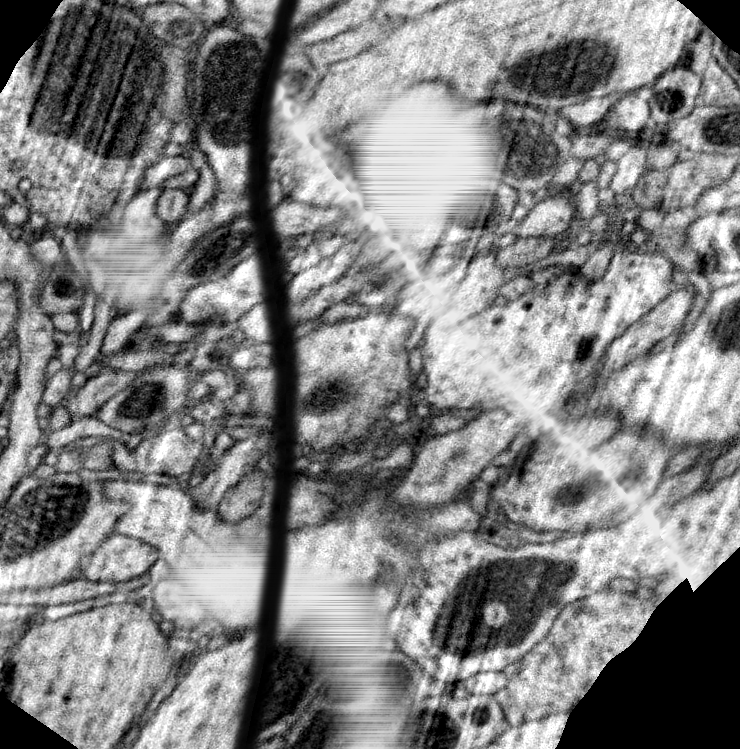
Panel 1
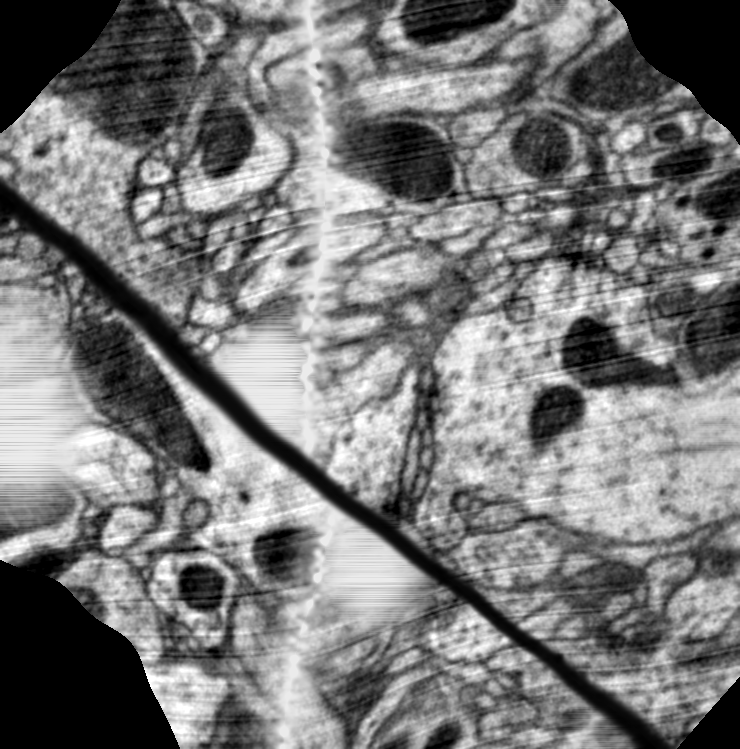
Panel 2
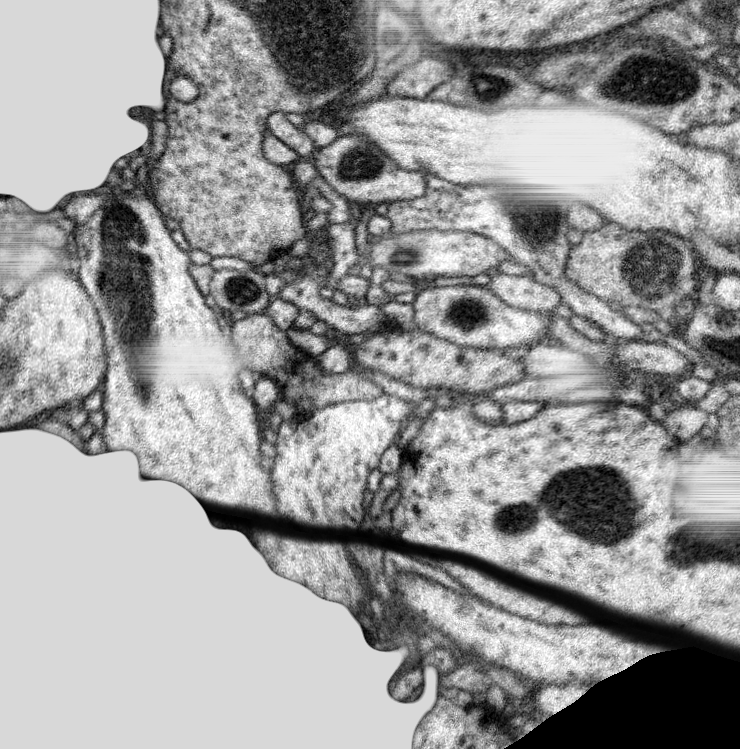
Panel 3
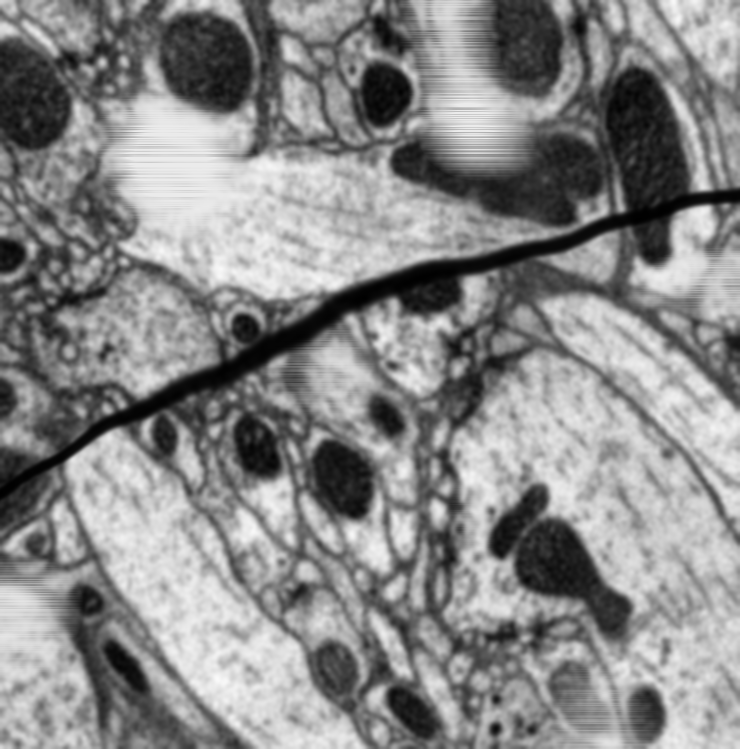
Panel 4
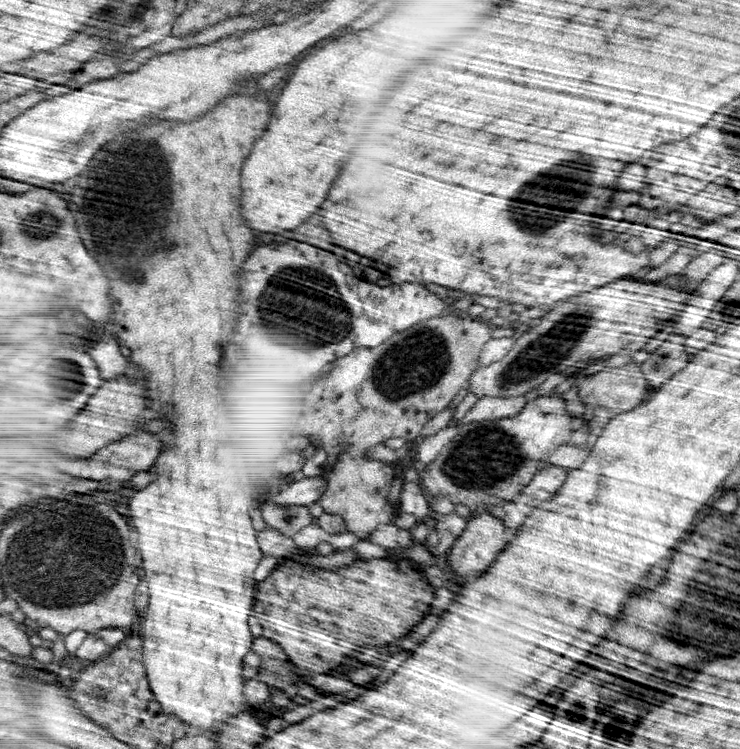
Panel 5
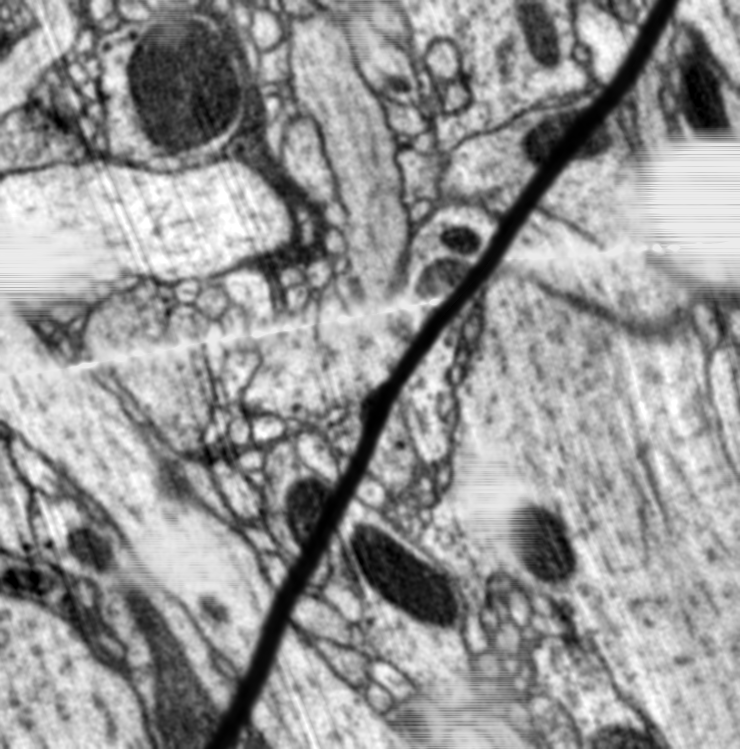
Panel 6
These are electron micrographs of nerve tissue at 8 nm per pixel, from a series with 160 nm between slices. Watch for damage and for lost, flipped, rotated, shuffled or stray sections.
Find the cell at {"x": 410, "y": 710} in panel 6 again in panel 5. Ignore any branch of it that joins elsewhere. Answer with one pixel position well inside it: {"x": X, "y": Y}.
{"x": 737, "y": 306}

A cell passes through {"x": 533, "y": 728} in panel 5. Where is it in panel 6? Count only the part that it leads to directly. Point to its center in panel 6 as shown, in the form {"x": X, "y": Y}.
{"x": 40, "y": 476}

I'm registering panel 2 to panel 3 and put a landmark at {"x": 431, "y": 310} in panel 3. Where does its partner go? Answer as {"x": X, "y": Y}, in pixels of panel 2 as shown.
{"x": 376, "y": 286}

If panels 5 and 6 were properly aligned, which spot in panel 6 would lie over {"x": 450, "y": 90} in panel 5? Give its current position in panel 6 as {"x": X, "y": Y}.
{"x": 651, "y": 445}

